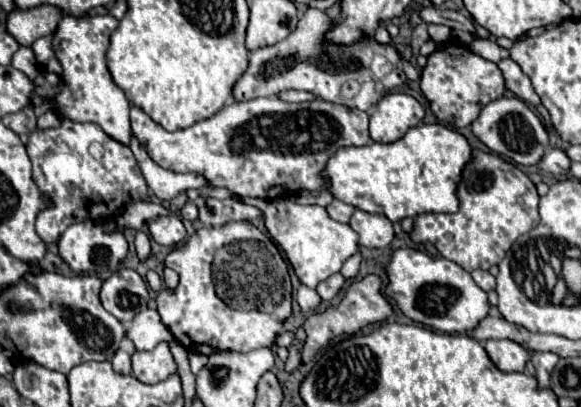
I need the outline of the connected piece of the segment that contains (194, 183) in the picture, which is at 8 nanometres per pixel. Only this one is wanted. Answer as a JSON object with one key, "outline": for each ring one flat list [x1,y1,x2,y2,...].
{"outline":[[131,133,131,143,129,143,139,169,145,175,145,181,149,185,149,189,159,197,159,199,173,199,175,195,187,191,187,189,201,189,201,187,209,187,209,181,199,175,199,173,175,173,169,169,159,167,143,149,139,139,135,139,135,135]]}

